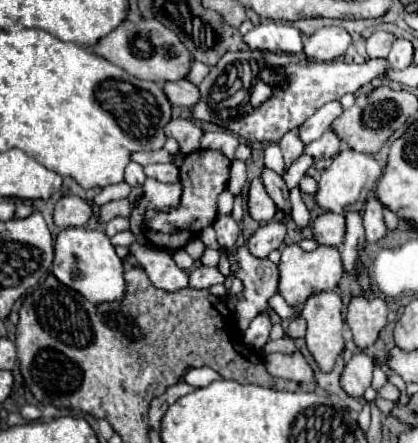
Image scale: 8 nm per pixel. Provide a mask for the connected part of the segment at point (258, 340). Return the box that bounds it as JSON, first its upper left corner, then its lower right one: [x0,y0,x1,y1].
[244,314,272,350]

